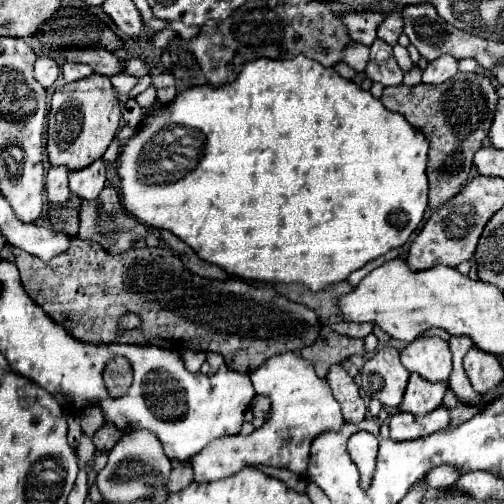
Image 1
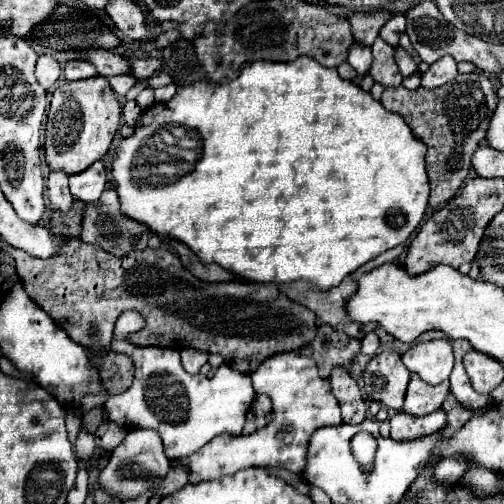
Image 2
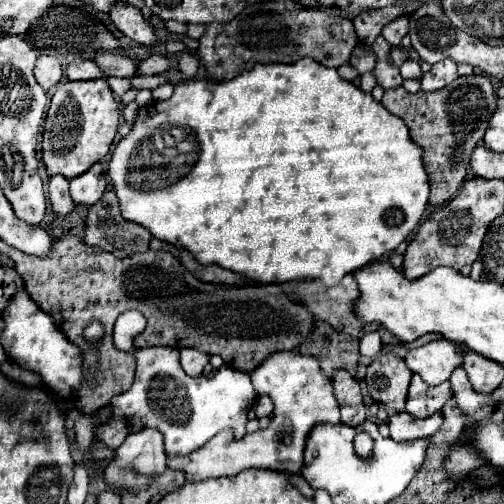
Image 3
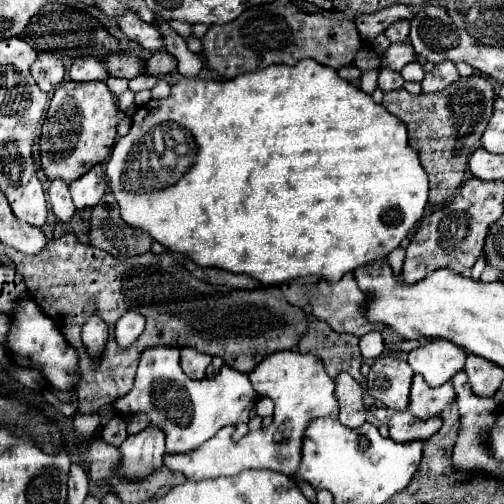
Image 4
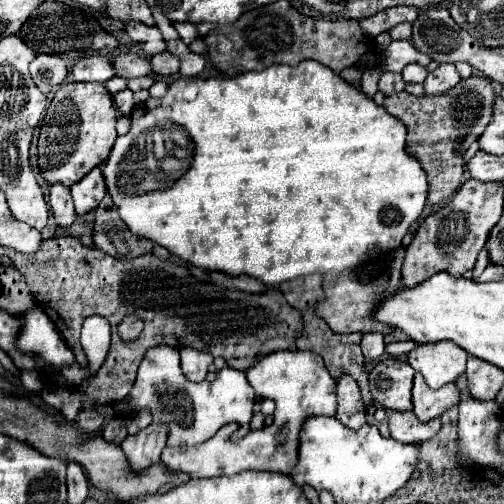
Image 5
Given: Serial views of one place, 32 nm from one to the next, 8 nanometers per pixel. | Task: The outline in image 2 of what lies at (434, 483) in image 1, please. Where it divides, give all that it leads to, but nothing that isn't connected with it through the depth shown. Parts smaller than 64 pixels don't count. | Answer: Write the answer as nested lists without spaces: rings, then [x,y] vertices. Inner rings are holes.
[[[442,460],[436,464],[436,480],[440,480],[442,484],[454,484],[458,482],[466,472],[468,472],[468,464],[460,464],[460,460]]]

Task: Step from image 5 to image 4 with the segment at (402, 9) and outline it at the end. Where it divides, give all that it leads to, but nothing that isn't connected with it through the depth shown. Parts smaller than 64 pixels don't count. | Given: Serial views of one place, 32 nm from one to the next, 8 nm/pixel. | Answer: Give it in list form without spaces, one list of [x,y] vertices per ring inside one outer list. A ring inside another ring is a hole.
[[[396,4],[396,6],[390,6],[390,8],[384,8],[384,10],[378,10],[374,14],[364,14],[364,16],[358,16],[354,22],[362,34],[364,40],[372,42],[378,34],[382,34],[388,26],[392,26],[394,22],[400,22],[400,20],[412,20],[414,16],[414,10],[410,6],[402,6],[402,4]]]

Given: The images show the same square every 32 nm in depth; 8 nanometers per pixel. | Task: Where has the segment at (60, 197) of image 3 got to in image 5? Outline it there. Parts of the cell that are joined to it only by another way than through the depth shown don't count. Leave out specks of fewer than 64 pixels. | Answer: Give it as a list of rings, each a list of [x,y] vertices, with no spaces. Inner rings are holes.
[[[62,184],[50,186],[50,206],[52,206],[52,214],[54,214],[58,226],[66,228],[74,222],[76,212],[74,212],[70,190],[66,186],[62,186]]]

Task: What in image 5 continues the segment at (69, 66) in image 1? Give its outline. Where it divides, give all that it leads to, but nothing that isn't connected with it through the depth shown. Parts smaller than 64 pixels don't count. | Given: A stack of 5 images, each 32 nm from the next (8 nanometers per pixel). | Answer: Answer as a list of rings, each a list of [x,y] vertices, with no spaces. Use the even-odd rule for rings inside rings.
[[[86,56],[70,72],[70,80],[82,82],[108,82],[110,78],[114,78],[110,56]]]

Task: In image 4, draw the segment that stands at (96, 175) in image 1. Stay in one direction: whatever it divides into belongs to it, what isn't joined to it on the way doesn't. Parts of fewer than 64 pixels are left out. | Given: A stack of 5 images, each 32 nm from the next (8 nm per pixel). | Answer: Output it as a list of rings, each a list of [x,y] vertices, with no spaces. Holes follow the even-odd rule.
[[[96,164],[82,178],[74,180],[70,184],[70,192],[72,192],[72,200],[74,200],[76,210],[94,208],[106,192],[106,176],[102,172],[102,166]]]

